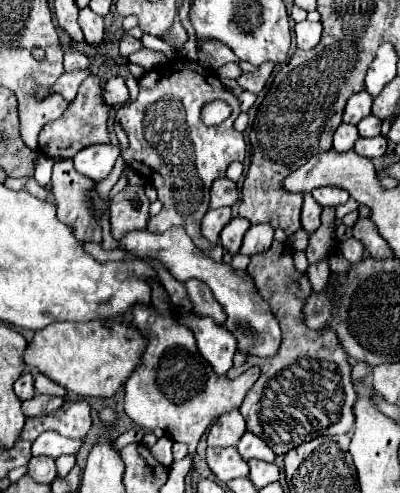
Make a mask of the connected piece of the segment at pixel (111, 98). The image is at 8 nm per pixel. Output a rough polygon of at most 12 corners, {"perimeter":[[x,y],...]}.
{"perimeter":[[112,76],[104,86],[108,106],[130,98],[122,76]]}

